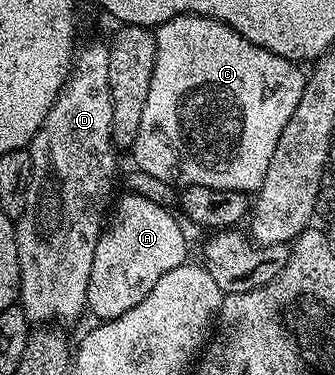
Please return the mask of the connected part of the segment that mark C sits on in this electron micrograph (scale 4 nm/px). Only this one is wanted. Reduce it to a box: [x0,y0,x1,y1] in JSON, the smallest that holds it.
[131,16,306,193]

